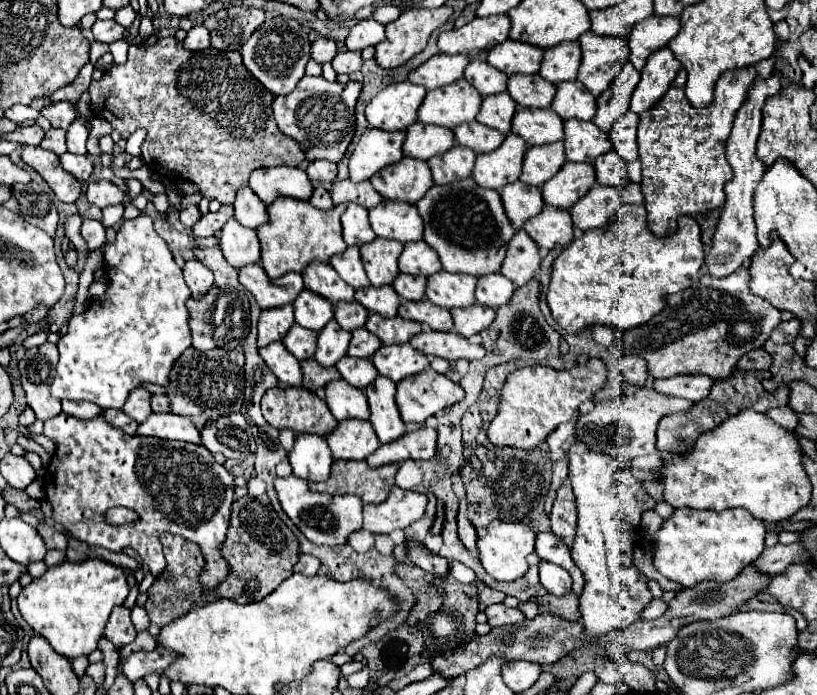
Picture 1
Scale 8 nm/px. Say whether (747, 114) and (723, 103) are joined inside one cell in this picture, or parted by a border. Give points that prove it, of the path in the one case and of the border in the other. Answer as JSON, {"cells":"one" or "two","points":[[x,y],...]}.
{"cells":"two","points":[[724,190],[724,185],[733,179],[732,168],[726,159],[725,144],[730,136],[736,113],[746,100],[748,89],[759,77]]}

